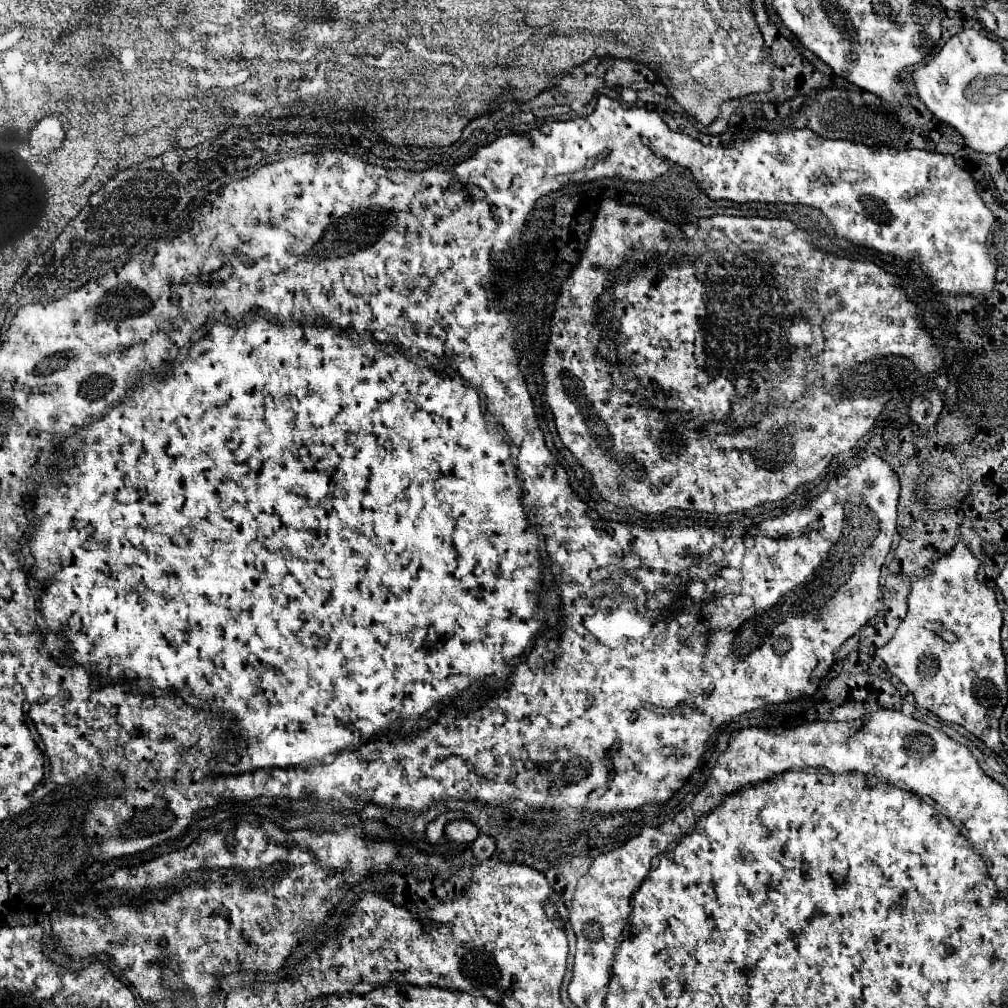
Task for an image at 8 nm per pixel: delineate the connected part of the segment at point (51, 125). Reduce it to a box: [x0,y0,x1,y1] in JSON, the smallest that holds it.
[29,117,65,153]

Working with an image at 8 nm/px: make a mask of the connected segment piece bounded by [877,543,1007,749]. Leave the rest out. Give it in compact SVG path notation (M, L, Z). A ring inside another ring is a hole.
M957 543L951 553L933 565L933 575L913 581L907 617L899 623L893 639L885 647L877 649L877 655L883 659L887 669L907 685L919 707L929 709L943 721L965 727L989 749L995 749L1001 743L999 719L1003 715L1003 707L1007 705L1005 655L999 635L1003 615L999 611L995 591L981 585L975 577L979 565L981 563L971 555L965 543Z

